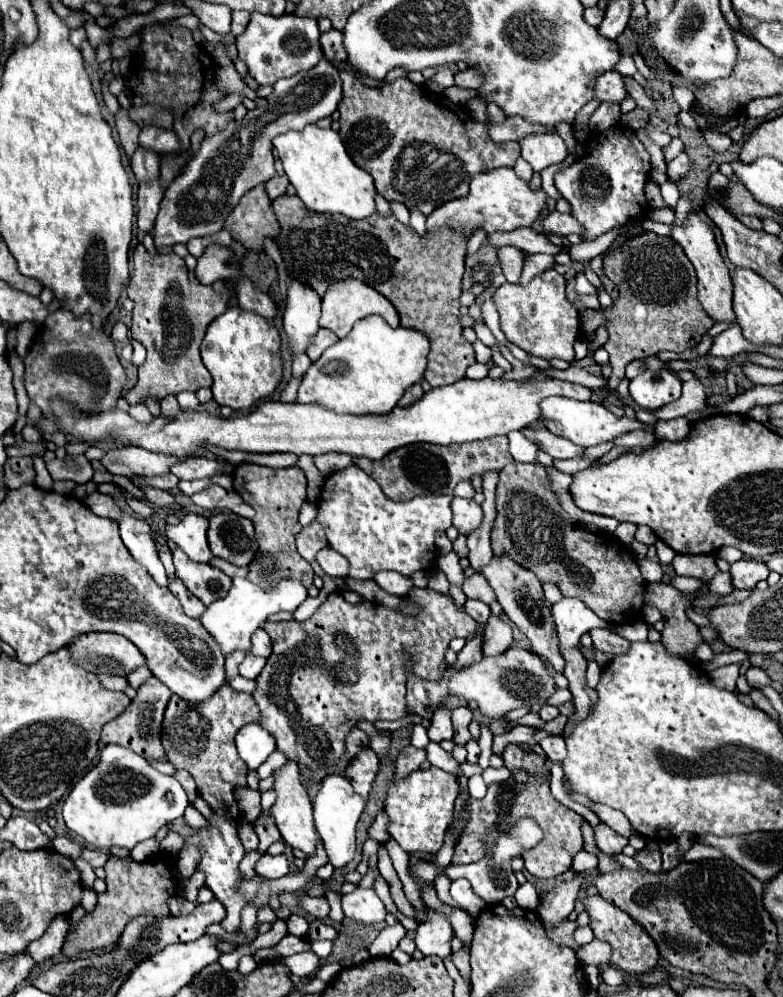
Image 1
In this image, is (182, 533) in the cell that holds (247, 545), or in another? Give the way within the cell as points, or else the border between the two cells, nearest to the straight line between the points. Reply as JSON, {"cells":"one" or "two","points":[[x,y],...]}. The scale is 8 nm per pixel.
{"cells":"two","points":[[209,519],[207,540],[210,551],[215,556]]}

